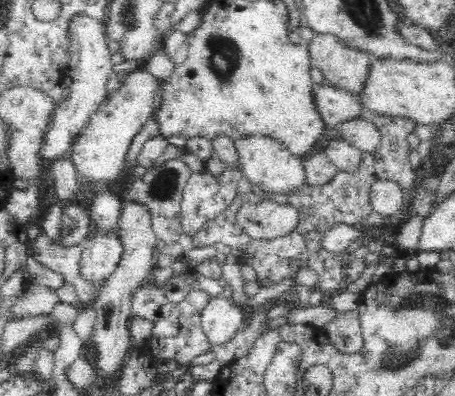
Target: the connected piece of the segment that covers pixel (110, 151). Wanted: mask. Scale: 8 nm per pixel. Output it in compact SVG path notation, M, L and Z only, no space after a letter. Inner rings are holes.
M145 64L123 74L119 90L110 93L100 111L93 115L89 126L77 135L67 154L75 169L78 187L88 190L95 185L104 187L126 172L127 150L137 133L153 119L153 103L161 82Z

